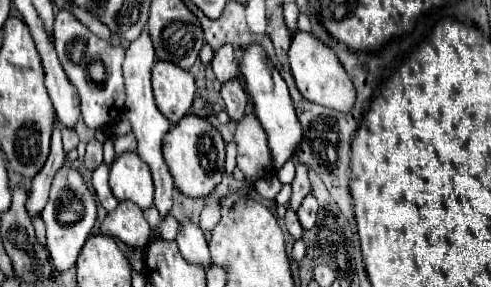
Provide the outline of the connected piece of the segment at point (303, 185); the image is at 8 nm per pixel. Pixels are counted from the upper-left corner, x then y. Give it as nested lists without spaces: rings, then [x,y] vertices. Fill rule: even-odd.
[[[297,164],[297,176],[293,180],[293,194],[291,194],[291,210],[299,210],[303,198],[311,192],[311,184],[309,184],[309,174],[307,168],[303,164]]]

